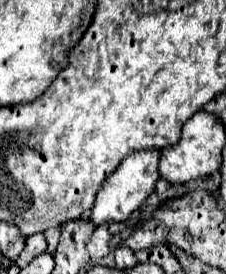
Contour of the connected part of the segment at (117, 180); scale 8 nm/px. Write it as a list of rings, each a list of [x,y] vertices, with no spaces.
[[[148,149],[148,151],[136,151],[122,161],[122,165],[106,179],[106,185],[102,185],[102,189],[96,195],[90,215],[94,227],[104,223],[126,221],[130,213],[140,209],[140,205],[148,199],[148,195],[154,191],[154,185],[158,181],[158,157],[160,157],[158,151]]]

